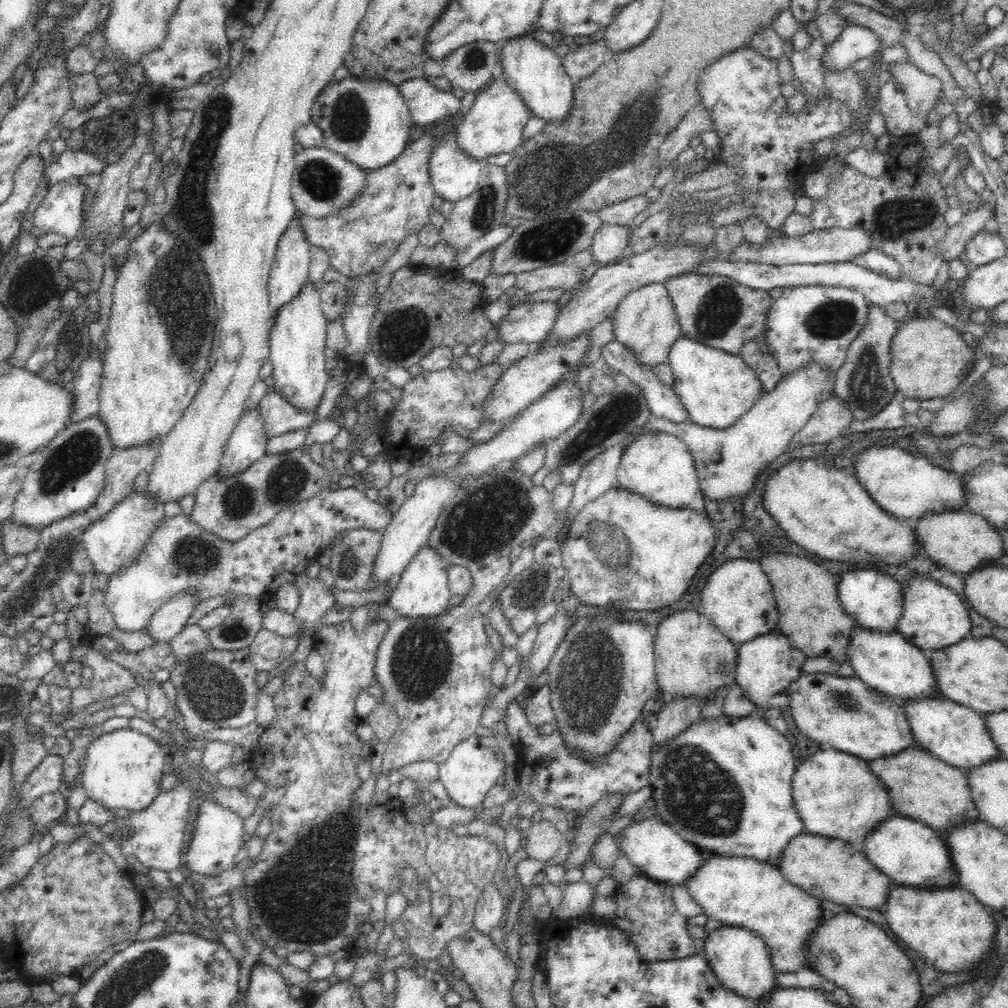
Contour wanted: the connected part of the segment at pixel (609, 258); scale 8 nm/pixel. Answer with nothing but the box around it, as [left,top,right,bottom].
[592,222,628,265]

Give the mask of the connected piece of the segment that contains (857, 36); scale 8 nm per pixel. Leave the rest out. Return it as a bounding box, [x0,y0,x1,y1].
[822,24,882,73]

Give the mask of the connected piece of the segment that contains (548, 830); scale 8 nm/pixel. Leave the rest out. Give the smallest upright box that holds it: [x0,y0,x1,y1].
[523,821,562,864]

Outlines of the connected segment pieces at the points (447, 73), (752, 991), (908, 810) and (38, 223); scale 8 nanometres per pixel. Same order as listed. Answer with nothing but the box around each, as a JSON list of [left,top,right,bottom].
[[442,40,497,92],[703,924,776,1003],[867,746,979,833],[29,177,86,243]]

